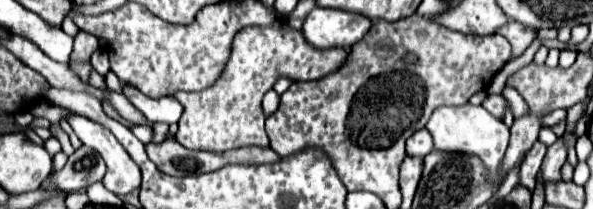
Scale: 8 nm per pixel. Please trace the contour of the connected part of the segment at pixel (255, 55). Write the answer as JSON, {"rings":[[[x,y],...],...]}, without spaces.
{"rings":[[[278,19],[272,25],[244,27],[242,33],[234,37],[232,55],[222,75],[214,85],[202,91],[178,91],[174,97],[182,103],[184,113],[180,117],[176,141],[188,149],[222,153],[228,149],[258,145],[268,147],[268,135],[264,129],[266,115],[262,111],[262,97],[268,93],[280,77],[292,81],[314,81],[336,71],[344,59],[346,51],[336,49],[316,49],[310,45],[302,31],[292,29],[286,21]]]}

